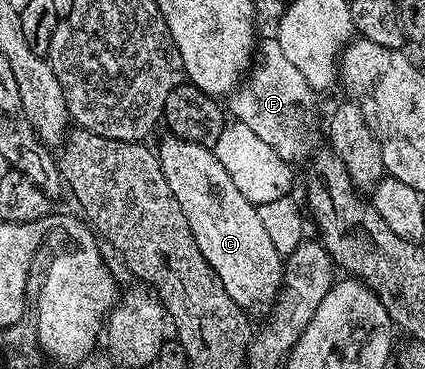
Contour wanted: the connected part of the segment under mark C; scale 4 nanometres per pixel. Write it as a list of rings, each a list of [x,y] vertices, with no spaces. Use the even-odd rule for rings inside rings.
[[[165,134],[155,151],[171,194],[175,194],[183,214],[187,214],[195,246],[203,250],[203,258],[207,258],[207,266],[223,282],[223,290],[250,314],[272,309],[283,288],[283,255],[271,242],[257,213],[258,205],[243,198],[212,147]]]

